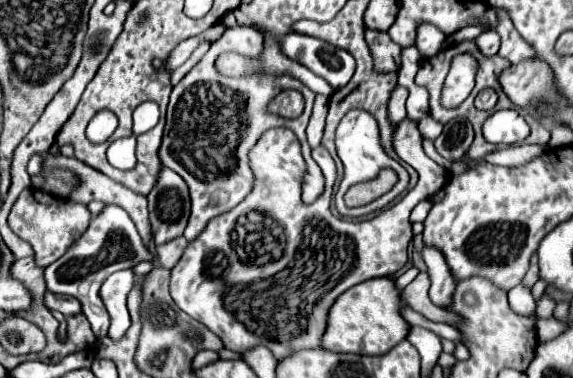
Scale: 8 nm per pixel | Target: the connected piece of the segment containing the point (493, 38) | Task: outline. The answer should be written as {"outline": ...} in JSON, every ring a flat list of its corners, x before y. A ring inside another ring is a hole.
{"outline":[[487,30,487,32,483,32,481,36,477,36,475,42,477,42,477,46,481,48,481,52,483,52,485,56,493,56,493,54,499,52,499,42,501,42,501,38,499,38,499,34,497,34,495,30]]}

